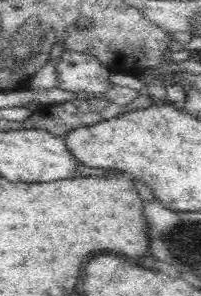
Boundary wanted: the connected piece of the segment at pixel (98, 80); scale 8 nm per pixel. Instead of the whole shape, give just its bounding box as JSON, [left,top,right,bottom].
[56,51,117,100]

